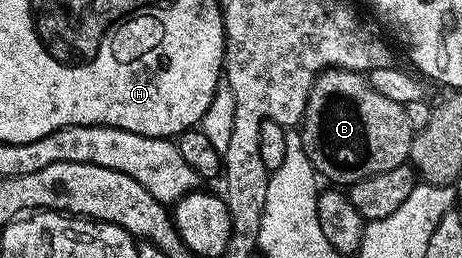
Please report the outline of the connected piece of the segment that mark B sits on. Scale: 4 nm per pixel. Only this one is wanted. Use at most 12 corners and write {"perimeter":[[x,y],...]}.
{"perimeter":[[361,72],[317,75],[298,141],[351,185],[407,164],[404,104]]}

